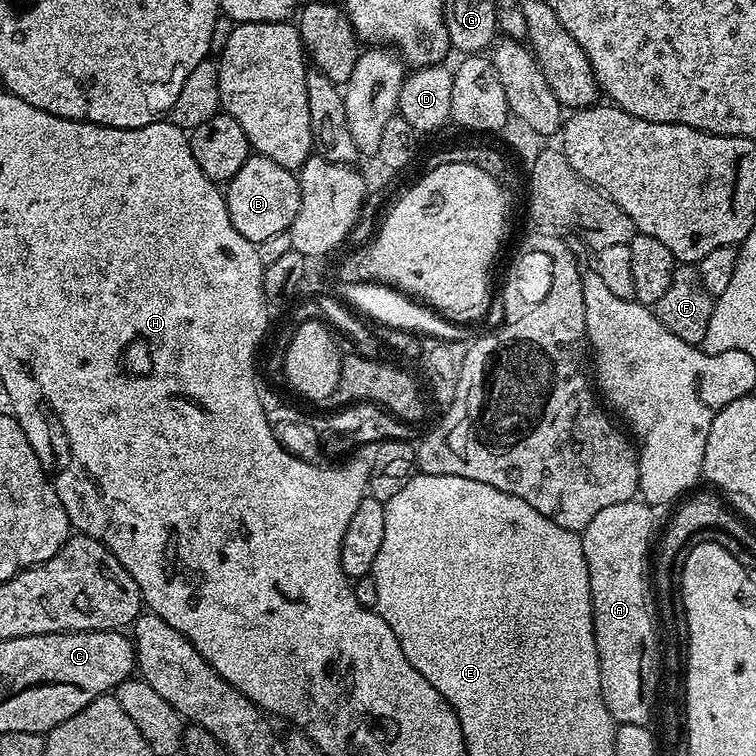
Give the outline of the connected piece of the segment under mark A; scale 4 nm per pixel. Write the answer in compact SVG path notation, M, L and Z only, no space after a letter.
M640 498L618 502L598 510L590 526L579 533L582 554L586 554L586 566L592 595L592 638L598 646L600 659L600 685L606 710L610 710L617 725L643 724L653 719L648 706L648 692L652 692L652 668L644 668L644 656L652 656L652 619L648 612L648 588L644 588L644 536L658 532L658 522L653 505Z

